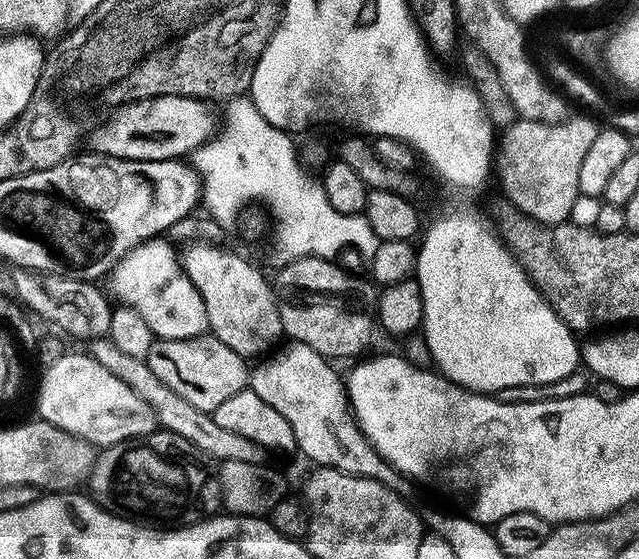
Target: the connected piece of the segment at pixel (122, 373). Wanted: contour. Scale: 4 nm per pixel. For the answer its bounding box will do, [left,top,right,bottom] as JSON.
[91,339,266,465]

